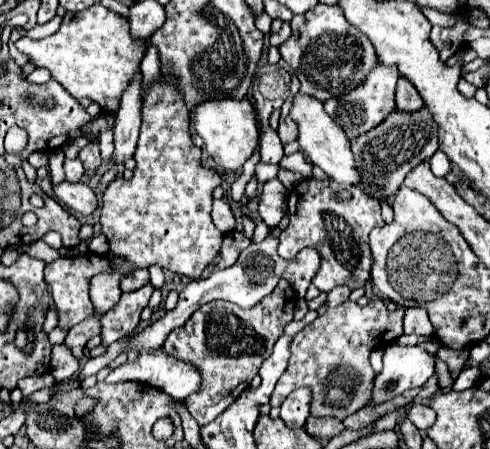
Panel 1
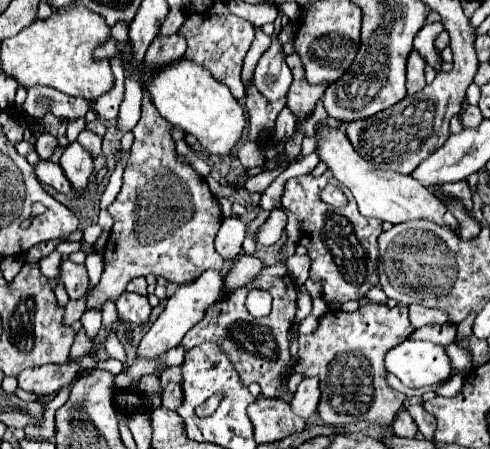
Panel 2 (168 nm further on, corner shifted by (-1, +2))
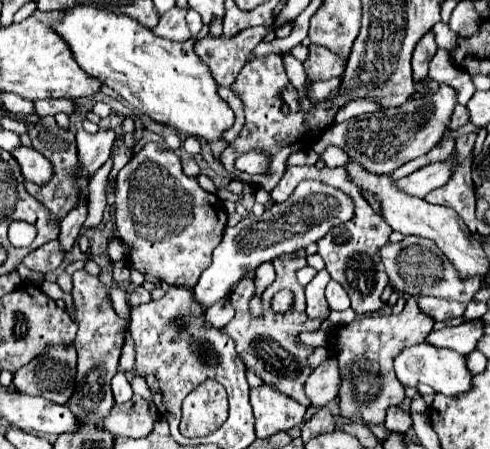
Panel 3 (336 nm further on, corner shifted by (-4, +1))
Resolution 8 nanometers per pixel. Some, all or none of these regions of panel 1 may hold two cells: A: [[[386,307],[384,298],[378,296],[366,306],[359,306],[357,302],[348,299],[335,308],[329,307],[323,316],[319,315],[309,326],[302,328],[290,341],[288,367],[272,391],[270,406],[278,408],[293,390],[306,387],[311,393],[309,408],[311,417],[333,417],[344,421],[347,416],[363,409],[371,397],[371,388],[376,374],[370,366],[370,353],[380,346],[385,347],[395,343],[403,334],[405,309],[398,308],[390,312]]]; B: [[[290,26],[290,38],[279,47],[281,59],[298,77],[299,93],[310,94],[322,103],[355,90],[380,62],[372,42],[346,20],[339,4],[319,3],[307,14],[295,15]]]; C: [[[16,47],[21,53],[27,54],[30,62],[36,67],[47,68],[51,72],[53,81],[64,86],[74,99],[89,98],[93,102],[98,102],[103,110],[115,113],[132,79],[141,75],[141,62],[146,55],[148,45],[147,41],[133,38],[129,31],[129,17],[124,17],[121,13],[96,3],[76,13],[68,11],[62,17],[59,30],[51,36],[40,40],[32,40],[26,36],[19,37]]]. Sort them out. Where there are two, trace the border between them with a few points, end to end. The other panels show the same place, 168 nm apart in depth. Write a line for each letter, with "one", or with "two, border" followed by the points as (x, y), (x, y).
A: one
B: one
C: one

